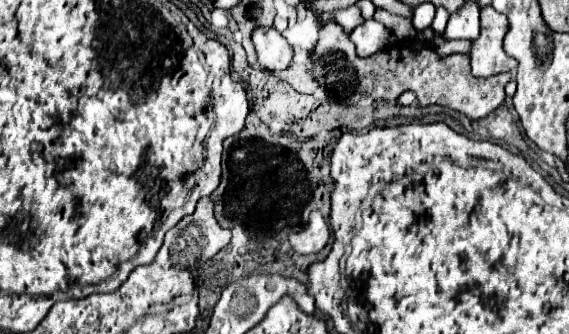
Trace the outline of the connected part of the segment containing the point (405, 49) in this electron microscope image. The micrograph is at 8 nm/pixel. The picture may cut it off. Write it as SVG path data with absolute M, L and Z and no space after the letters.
M328 22L320 28L320 42L314 50L312 60L314 76L318 76L318 80L326 86L330 98L340 104L354 104L362 96L370 96L374 100L396 100L402 92L412 90L420 106L446 106L466 114L470 120L480 120L494 112L504 102L504 86L512 78L510 72L488 78L476 78L470 72L468 54L452 54L440 58L434 48L414 52L410 40L402 40L394 46L376 52L370 58L360 60L356 56L352 40L334 22Z

